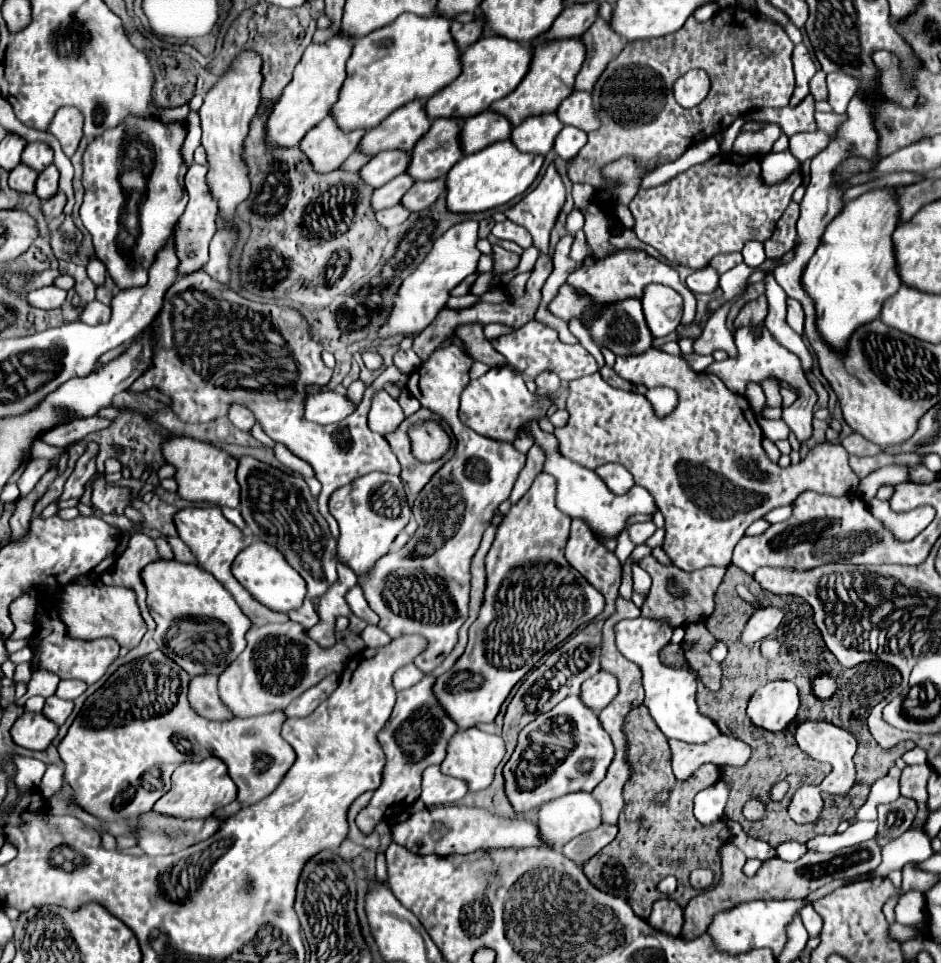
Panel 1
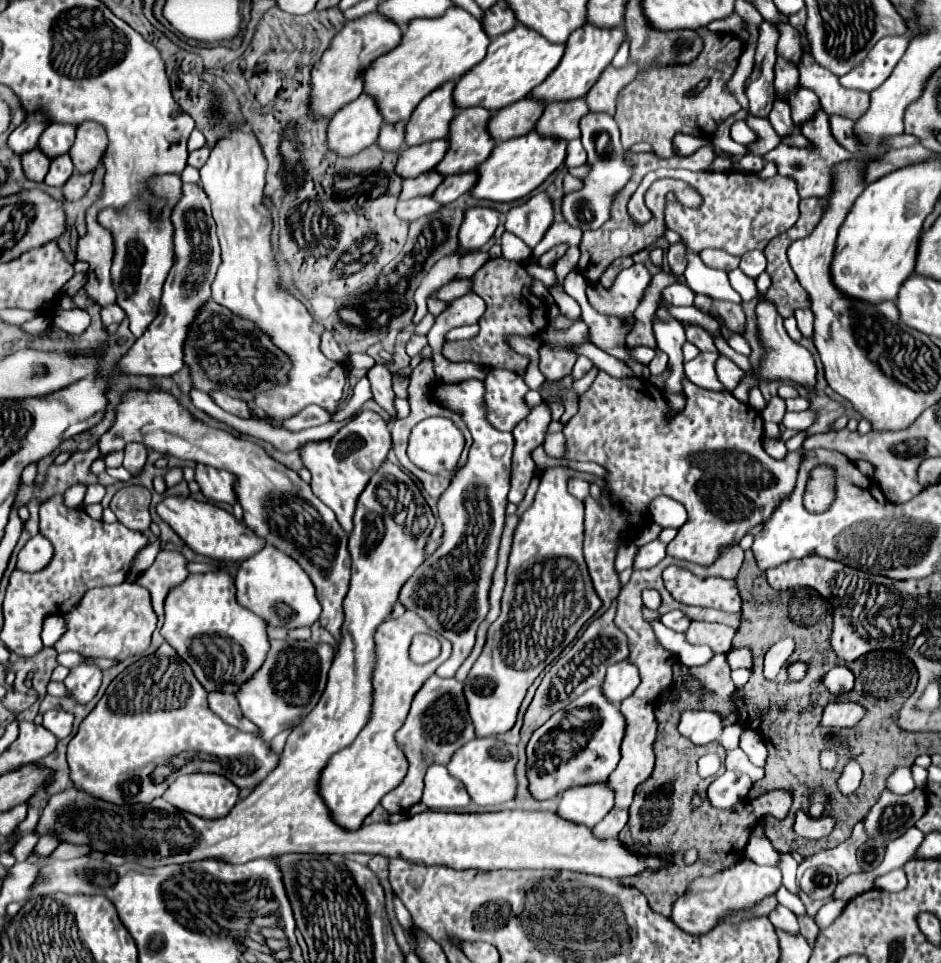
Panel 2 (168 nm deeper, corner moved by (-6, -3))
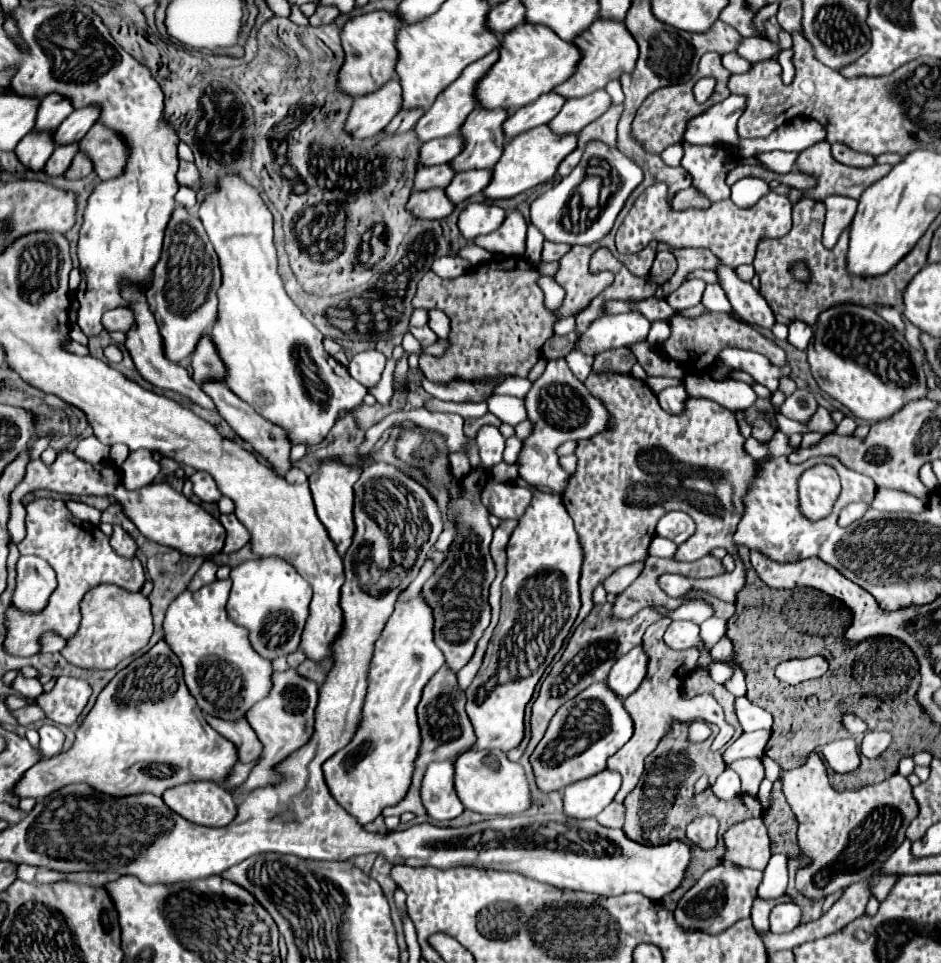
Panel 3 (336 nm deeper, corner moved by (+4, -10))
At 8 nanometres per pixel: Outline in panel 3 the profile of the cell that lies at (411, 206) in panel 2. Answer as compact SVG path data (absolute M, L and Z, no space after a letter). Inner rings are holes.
M434 188L426 192L414 192L406 204L406 210L420 220L438 220L454 210L454 204L446 198L444 190Z

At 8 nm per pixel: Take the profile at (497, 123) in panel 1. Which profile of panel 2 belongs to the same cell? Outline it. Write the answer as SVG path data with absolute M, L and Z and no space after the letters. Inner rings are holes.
M526 97L524 101L518 101L512 107L504 107L500 111L496 111L492 115L492 121L488 123L488 129L490 129L492 137L496 137L498 141L522 137L536 127L544 109L546 109L544 101Z

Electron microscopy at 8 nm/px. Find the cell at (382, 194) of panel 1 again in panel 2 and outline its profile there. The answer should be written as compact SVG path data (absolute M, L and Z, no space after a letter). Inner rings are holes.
M430 169L430 171L426 171L426 173L418 175L418 177L412 177L412 179L404 181L400 199L406 201L406 199L418 197L418 195L432 195L442 181L444 181L444 175L438 173L436 169Z

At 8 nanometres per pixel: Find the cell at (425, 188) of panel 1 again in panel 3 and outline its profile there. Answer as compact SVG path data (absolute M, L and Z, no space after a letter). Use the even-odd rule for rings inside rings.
M468 170L468 172L458 172L450 186L446 186L446 196L450 198L452 204L460 204L468 200L474 194L480 194L486 184L490 182L492 170Z

